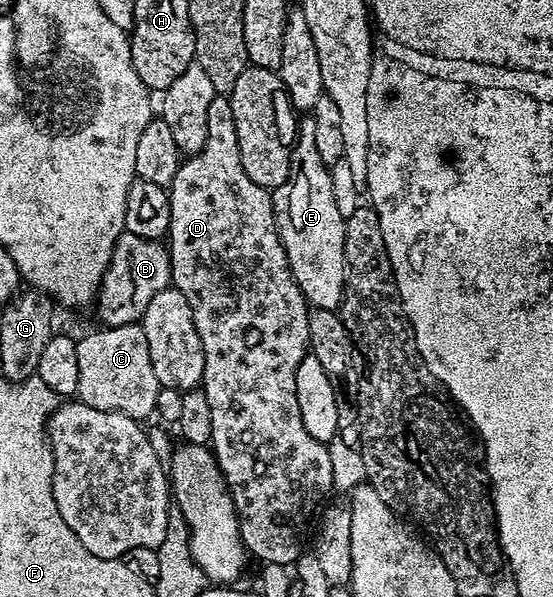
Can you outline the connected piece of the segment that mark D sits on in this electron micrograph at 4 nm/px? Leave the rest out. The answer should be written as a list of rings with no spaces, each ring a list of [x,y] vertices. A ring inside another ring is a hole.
[[[215,95],[212,99],[212,103],[208,107],[208,139],[204,139],[204,147],[200,152],[187,156],[179,164],[176,179],[172,179],[172,183],[168,186],[168,192],[170,194],[168,248],[172,267],[170,279],[173,288],[178,289],[180,295],[184,295],[184,299],[188,299],[188,307],[192,307],[192,323],[196,323],[196,331],[200,335],[200,343],[204,347],[204,375],[200,387],[208,395],[208,407],[212,407],[212,435],[209,448],[214,454],[216,463],[226,480],[228,491],[232,495],[242,543],[246,547],[247,554],[251,558],[259,557],[260,562],[265,564],[280,564],[290,567],[307,548],[306,536],[309,533],[311,536],[316,514],[323,502],[327,500],[325,497],[335,488],[334,475],[327,444],[318,442],[308,435],[308,430],[304,427],[304,422],[300,417],[300,408],[296,399],[296,369],[310,348],[308,302],[292,275],[278,228],[274,222],[274,198],[271,190],[252,183],[252,179],[248,179],[248,171],[244,171],[244,163],[240,163],[240,151],[236,139],[236,119],[232,119],[232,103],[229,96]]]

